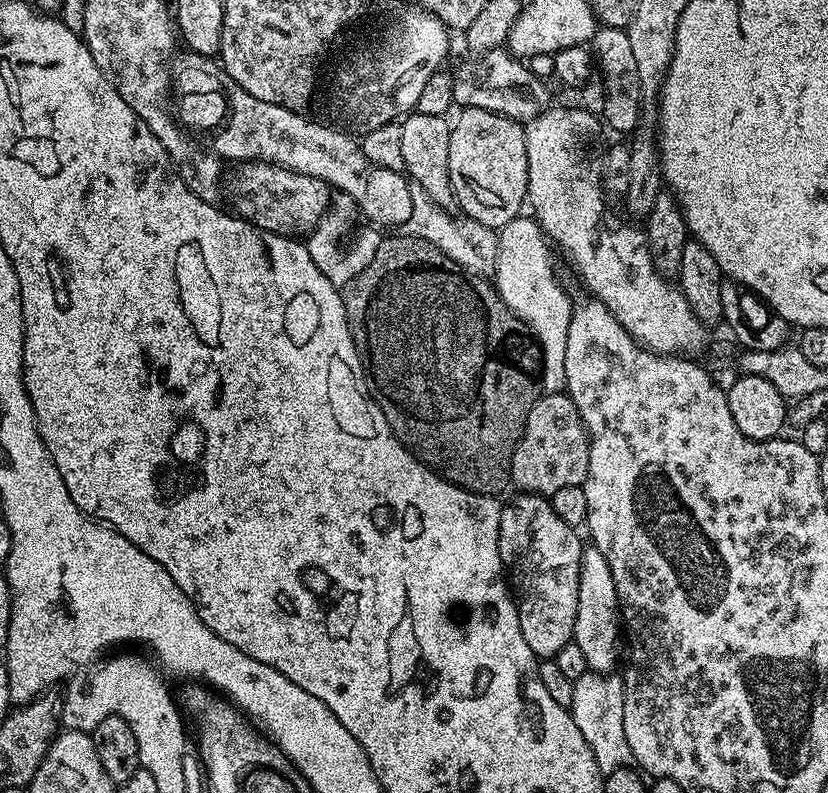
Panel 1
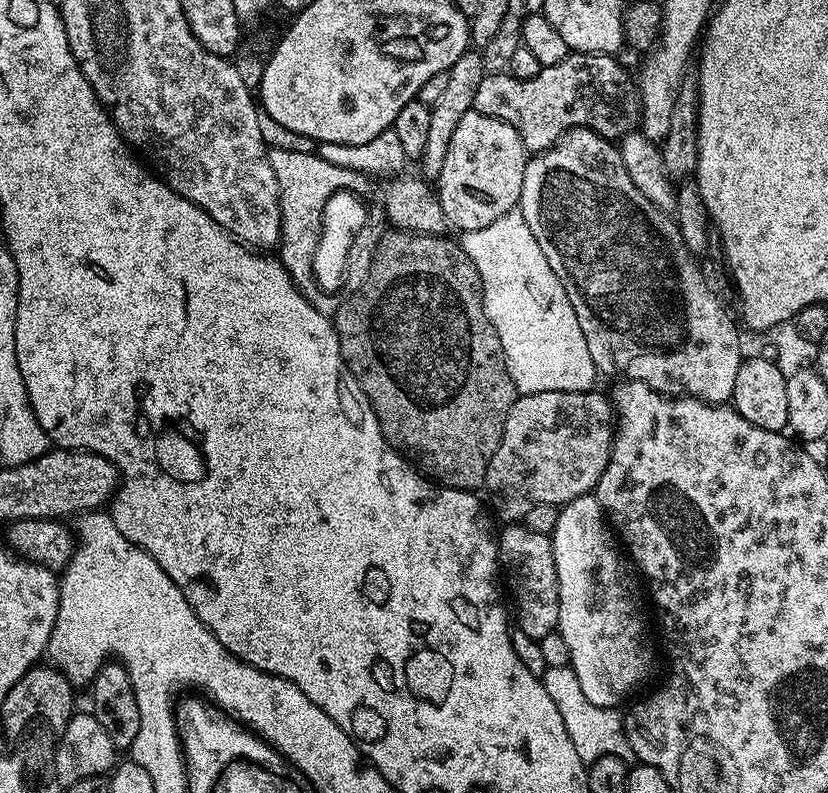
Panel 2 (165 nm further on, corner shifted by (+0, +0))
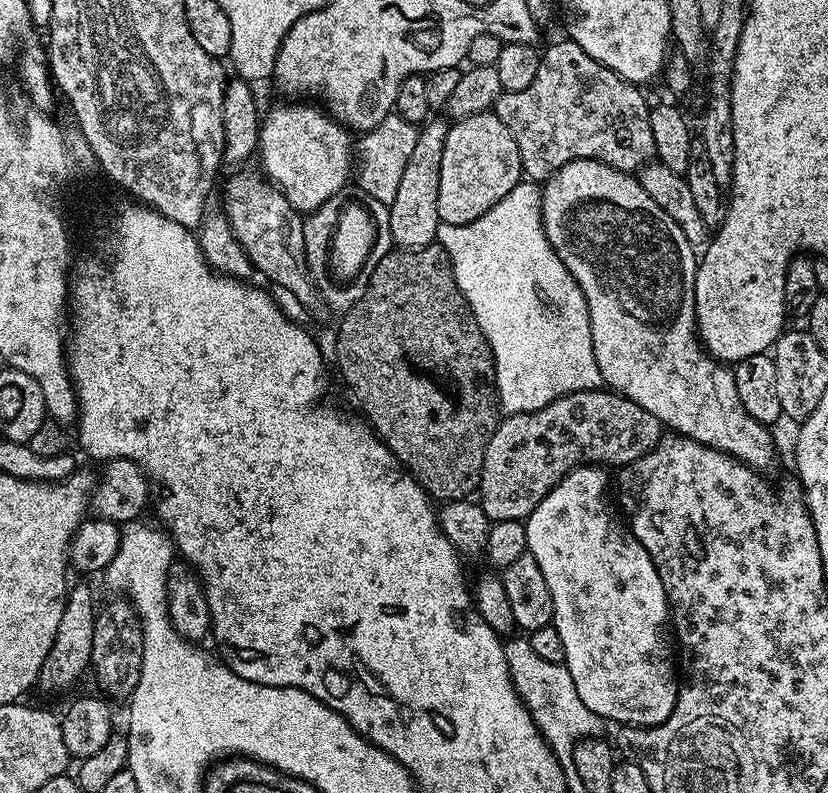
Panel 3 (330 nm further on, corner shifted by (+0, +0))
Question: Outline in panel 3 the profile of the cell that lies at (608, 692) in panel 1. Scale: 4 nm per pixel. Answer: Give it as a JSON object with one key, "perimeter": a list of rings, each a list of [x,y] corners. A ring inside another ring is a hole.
{"perimeter":[[[512,638],[504,644],[506,666],[510,670],[512,684],[520,695],[520,701],[528,707],[528,713],[534,718],[536,729],[544,736],[545,742],[552,747],[552,753],[561,762],[571,761],[572,747],[580,740],[595,740],[605,735],[606,721],[582,698],[578,698],[578,690],[574,687],[574,678],[570,678],[570,670],[563,663],[545,662],[534,650],[530,650],[527,638]]]}

